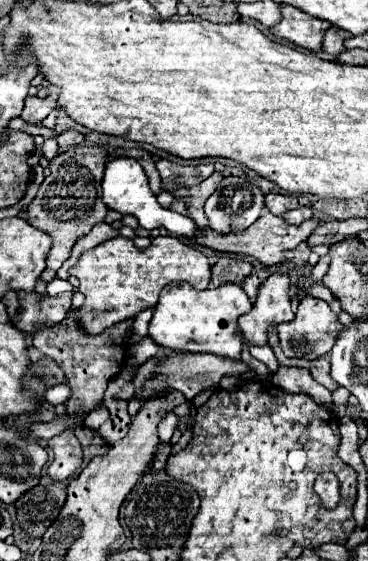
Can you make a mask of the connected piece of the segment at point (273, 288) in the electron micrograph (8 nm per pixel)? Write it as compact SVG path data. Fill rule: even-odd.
M276 273L268 277L268 281L258 291L252 311L238 319L238 333L242 335L242 343L266 345L268 327L276 327L280 323L294 319L288 289L290 289L288 275Z

